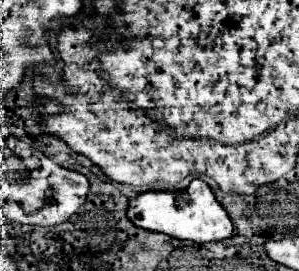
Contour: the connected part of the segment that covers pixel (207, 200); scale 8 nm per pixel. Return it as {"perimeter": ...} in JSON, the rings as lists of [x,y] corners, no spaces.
{"perimeter":[[[193,180],[185,190],[175,192],[161,192],[161,190],[141,192],[139,196],[129,200],[127,216],[137,228],[161,232],[179,240],[205,244],[233,236],[233,222],[229,220],[225,208],[215,200],[211,188],[203,180]]]}

